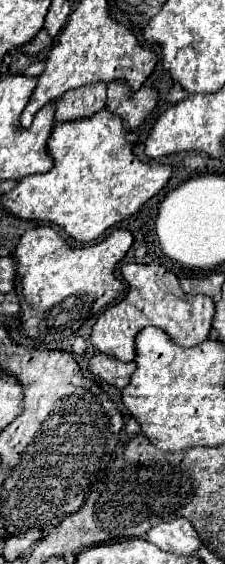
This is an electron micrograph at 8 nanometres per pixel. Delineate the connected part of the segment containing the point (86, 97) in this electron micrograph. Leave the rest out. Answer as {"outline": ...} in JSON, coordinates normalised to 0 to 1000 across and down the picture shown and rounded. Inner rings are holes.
{"outline":[[[396,151],[289,165],[253,179],[244,215],[289,218],[289,215],[351,215],[351,211],[413,207],[467,186],[467,161],[476,151]]]}

